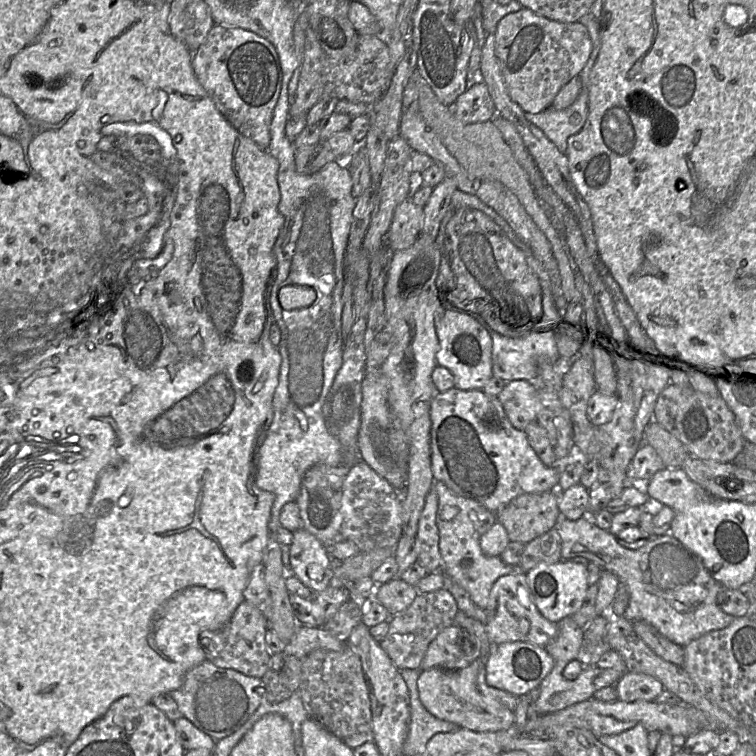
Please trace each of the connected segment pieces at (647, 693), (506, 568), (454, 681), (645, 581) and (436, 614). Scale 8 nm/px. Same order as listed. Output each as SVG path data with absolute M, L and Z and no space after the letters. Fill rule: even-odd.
M625 671L616 684L618 698L625 702L655 701L664 689L656 678L630 671Z
M435 482L433 489L438 496L436 523L439 532L442 570L466 590L475 605L485 610L488 606L490 591L496 580L504 575L522 573L523 570L519 565L504 563L499 556L487 556L482 552L479 544L480 537L474 527L474 522L485 520L491 514L490 511L474 500L455 494L442 482ZM448 506L457 507L460 510L459 515L450 521L442 518L443 511Z
M476 658L468 666L456 670L421 669L417 687L423 706L435 717L472 731L497 732L513 728L514 712L495 699L486 697L477 688L477 677L482 664L483 661Z
M560 514L554 529L557 530L562 540L562 560L585 564L584 559L586 559L602 570L615 574L619 582L626 585L629 590L630 597L624 613L625 618L631 622L643 620L649 623L662 636L675 644L685 647L705 633L728 627L735 619L723 612L717 604L717 596L723 586L710 575L702 559L671 536L669 532L662 536L651 537L645 545L639 548L630 549L620 544L618 536L599 528L590 515L585 515L578 520L568 520Z
M442 588L434 592L418 592L405 610L390 617L388 633L380 646L399 670L421 669L429 644L442 630L454 624L457 612L457 603L448 590Z

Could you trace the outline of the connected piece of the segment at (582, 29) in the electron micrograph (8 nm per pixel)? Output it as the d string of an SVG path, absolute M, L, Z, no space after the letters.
M529 8L505 15L495 32L495 53L510 98L525 112L539 113L551 107L560 89L578 76L592 52L592 41L587 28L581 22L563 23L548 19Z

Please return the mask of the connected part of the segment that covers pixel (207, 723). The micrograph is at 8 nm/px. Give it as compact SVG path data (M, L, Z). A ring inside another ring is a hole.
M207 660L188 671L182 686L169 693L182 716L215 741L238 730L264 701L261 678L220 668Z

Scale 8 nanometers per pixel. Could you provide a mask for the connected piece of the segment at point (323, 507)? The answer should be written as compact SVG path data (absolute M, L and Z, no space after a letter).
M344 463L339 466L318 464L309 468L303 475L301 488L295 502L297 503L302 519L302 527L315 536L324 545L339 538L342 516L340 511L342 482L352 465Z

